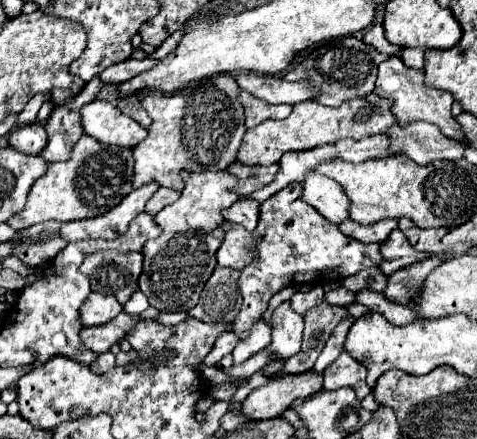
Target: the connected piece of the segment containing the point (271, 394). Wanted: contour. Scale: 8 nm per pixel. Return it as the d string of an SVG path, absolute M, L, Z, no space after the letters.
M313 370L303 374L281 374L271 378L265 386L253 390L241 404L237 414L249 420L271 420L281 414L297 398L313 396L321 390L323 378Z

